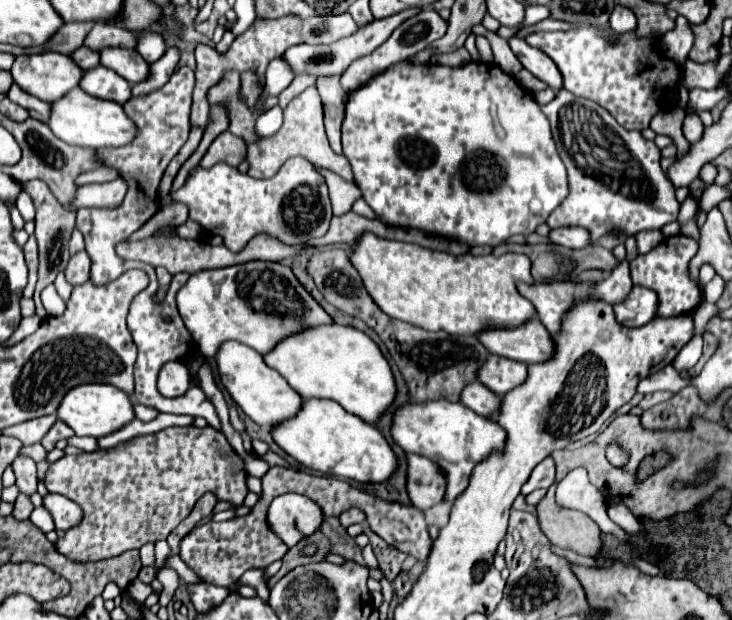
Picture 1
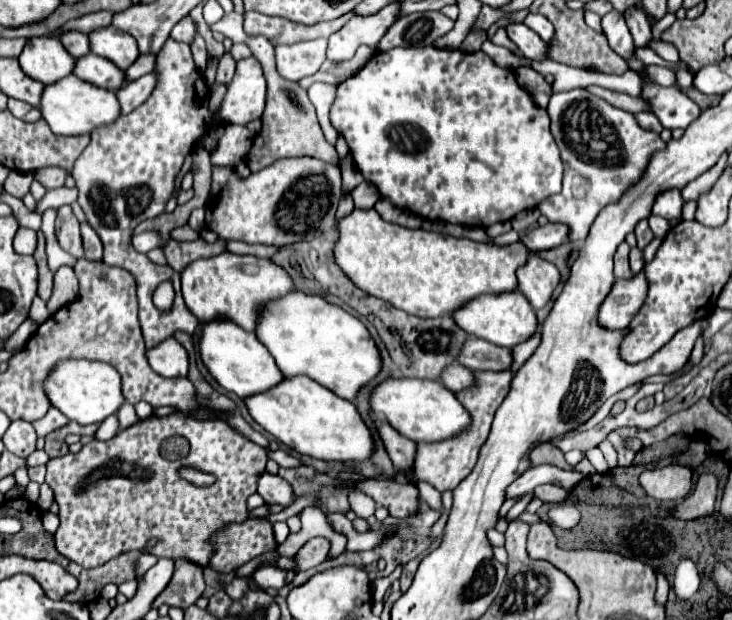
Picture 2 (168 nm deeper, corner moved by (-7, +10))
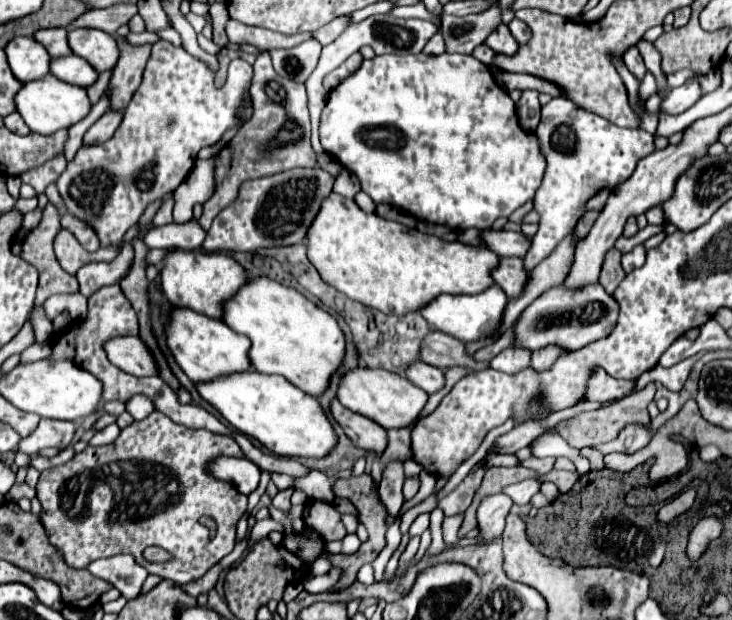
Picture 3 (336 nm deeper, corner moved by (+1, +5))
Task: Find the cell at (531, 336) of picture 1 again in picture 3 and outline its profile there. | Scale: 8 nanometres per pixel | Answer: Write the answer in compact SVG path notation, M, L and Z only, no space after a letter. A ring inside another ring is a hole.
M489 287L487 291L483 291L483 295L441 295L437 303L431 303L431 307L423 311L423 317L435 331L443 331L463 343L475 343L493 337L499 331L507 301L509 299L501 287Z

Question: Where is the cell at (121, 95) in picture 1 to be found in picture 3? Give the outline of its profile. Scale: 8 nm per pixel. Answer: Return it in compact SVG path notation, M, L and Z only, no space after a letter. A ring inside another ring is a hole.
M79 55L53 59L51 61L51 75L55 75L61 81L79 85L79 87L91 87L99 79L99 73Z

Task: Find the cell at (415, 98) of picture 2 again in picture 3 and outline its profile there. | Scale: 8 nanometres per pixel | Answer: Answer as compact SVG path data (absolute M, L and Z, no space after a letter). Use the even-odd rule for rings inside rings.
M443 53L443 55L377 55L373 59L365 59L363 65L347 77L343 83L339 83L327 97L327 105L323 107L321 113L321 145L327 153L331 153L339 163L351 171L353 175L359 177L361 189L375 201L375 203L387 203L393 207L399 207L407 211L409 215L429 221L429 223L439 223L449 229L489 229L499 217L509 217L515 209L523 207L527 201L531 201L537 193L537 189L543 183L545 167L547 161L541 153L541 145L535 133L523 131L515 103L509 97L509 93L495 81L493 73L487 69L485 63L475 59L473 55L459 55L459 53Z

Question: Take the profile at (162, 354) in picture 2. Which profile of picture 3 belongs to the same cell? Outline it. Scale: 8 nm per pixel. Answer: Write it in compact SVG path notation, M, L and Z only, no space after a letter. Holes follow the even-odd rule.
M115 337L107 341L107 357L113 365L135 377L159 375L153 353L139 337Z

